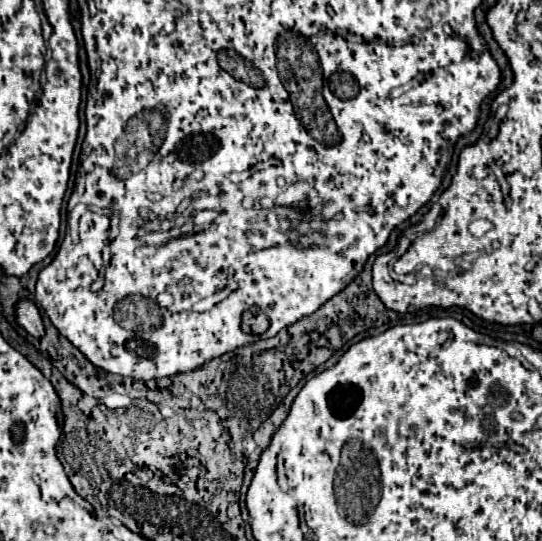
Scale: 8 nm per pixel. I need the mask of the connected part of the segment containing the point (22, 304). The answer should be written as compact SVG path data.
M19 301L17 305L17 323L27 331L31 333L33 337L43 337L45 335L45 329L43 329L43 321L41 321L41 315L35 307L33 301Z

